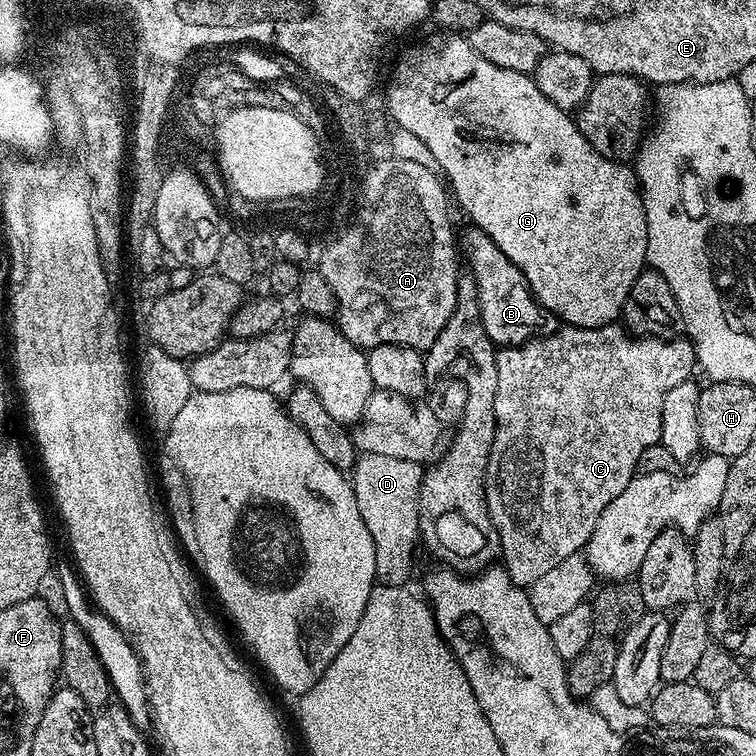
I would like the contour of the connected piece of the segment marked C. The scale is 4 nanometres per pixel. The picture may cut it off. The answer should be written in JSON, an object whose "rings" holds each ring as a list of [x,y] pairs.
{"rings":[[[613,322],[603,324],[600,328],[573,328],[571,326],[557,327],[555,332],[551,332],[549,336],[538,336],[534,340],[527,340],[519,346],[504,346],[496,353],[496,365],[498,366],[498,390],[494,394],[494,422],[496,429],[494,430],[494,446],[488,455],[488,469],[486,470],[486,478],[484,479],[484,489],[486,490],[486,502],[490,510],[490,518],[494,522],[494,526],[498,530],[498,538],[500,539],[500,555],[502,557],[502,567],[508,571],[510,578],[515,584],[521,586],[530,586],[534,582],[538,582],[538,578],[542,578],[542,574],[548,573],[553,566],[558,566],[558,562],[566,562],[566,558],[577,555],[587,544],[590,534],[594,534],[594,526],[598,522],[598,518],[602,514],[602,510],[606,510],[606,506],[610,506],[610,502],[614,502],[614,498],[618,498],[618,494],[622,494],[622,490],[626,490],[626,486],[632,481],[633,476],[637,475],[636,466],[638,458],[642,458],[642,450],[646,450],[646,446],[654,446],[660,443],[660,431],[662,430],[662,406],[666,402],[666,393],[674,390],[674,386],[678,386],[678,382],[689,379],[693,375],[692,368],[697,367],[696,351],[692,345],[691,339],[676,340],[677,338],[657,338],[655,336],[635,337],[631,332],[625,330],[619,323]]]}

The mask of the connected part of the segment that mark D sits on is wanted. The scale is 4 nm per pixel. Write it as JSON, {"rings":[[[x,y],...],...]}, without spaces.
{"rings":[[[361,453],[352,471],[352,488],[355,490],[355,501],[358,502],[359,513],[370,536],[374,540],[376,581],[386,586],[406,586],[412,574],[414,550],[420,542],[420,515],[417,503],[420,500],[421,482],[424,480],[423,465],[408,462],[405,459],[394,459],[384,454]]]}

